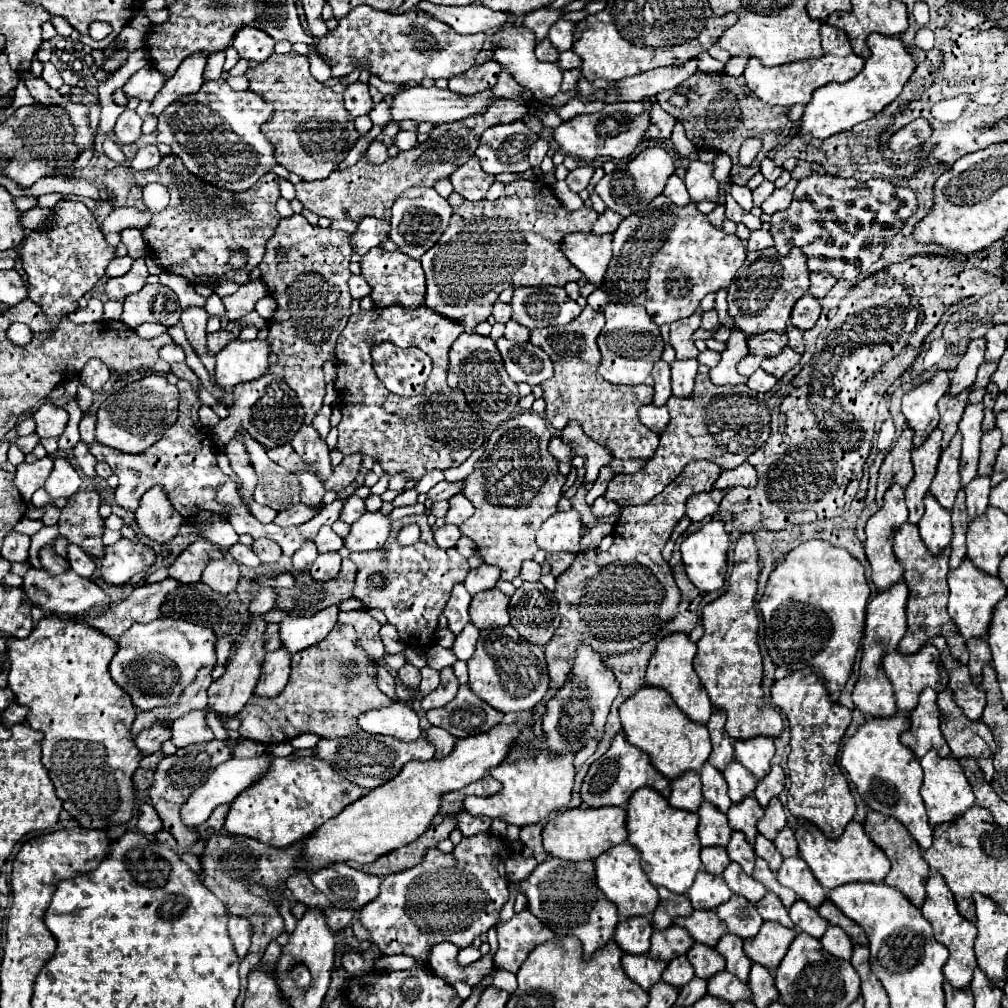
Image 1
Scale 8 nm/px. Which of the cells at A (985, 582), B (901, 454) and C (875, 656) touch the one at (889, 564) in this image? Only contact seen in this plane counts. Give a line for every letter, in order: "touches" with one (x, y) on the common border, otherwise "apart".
A: apart
B: touches (887, 490)
C: touches (889, 587)

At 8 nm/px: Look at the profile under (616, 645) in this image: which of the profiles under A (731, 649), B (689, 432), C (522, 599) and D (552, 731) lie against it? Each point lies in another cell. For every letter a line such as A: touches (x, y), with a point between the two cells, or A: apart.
A: apart
B: touches (675, 478)
C: touches (559, 617)
D: touches (572, 663)

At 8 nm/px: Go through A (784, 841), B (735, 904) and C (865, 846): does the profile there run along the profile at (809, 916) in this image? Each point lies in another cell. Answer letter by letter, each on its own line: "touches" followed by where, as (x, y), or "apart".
A: apart
B: apart
C: apart

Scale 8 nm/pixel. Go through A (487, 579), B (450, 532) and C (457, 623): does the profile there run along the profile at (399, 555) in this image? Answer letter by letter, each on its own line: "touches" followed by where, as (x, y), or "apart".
A: touches (466, 575)
B: touches (439, 545)
C: touches (450, 595)

